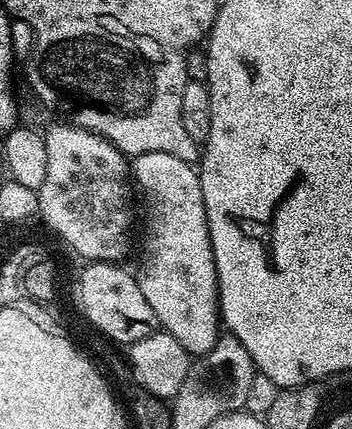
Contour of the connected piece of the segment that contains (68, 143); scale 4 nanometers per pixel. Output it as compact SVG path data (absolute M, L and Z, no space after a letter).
M71 124L59 125L43 131L46 180L39 217L44 217L45 224L84 260L119 263L128 254L128 237L132 234L129 159L94 132Z

